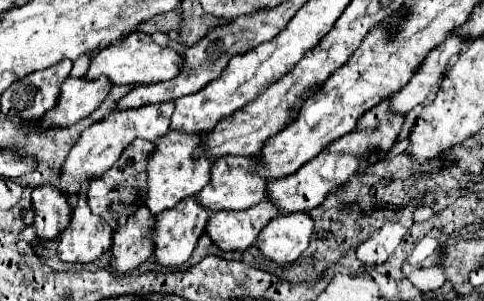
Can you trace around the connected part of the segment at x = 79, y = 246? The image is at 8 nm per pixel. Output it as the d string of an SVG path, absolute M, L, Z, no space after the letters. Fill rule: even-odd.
M81 192L77 204L73 202L69 226L59 234L59 258L63 262L95 262L111 248L111 240L113 228L109 228L99 216L93 216L87 206L87 192Z

